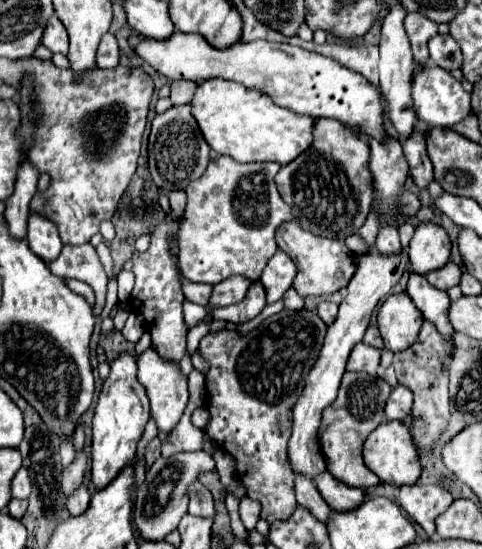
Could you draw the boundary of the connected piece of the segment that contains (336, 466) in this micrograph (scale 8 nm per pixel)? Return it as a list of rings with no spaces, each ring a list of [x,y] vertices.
[[[346,372],[334,404],[324,410],[320,426],[320,446],[326,460],[326,470],[340,482],[352,488],[374,488],[380,484],[378,476],[362,462],[362,444],[366,436],[384,422],[384,404],[390,396],[390,386],[382,378],[364,372]]]

